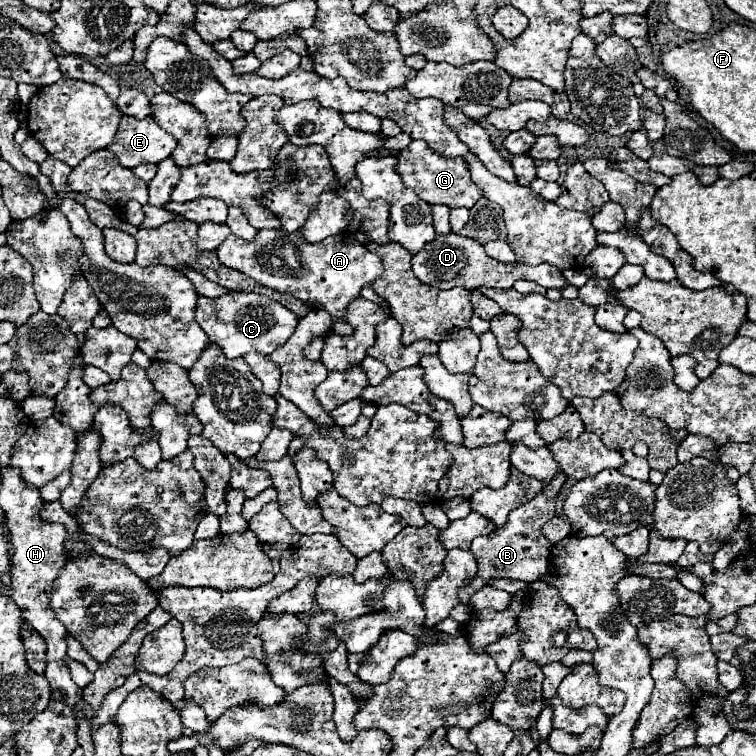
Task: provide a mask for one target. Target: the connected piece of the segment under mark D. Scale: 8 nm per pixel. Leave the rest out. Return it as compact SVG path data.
M448 233L448 235L436 235L434 241L426 243L426 247L412 257L412 271L414 275L436 289L452 289L452 287L464 287L464 289L476 289L476 287L496 287L496 289L510 289L518 279L534 281L542 287L550 289L566 289L568 281L564 279L562 271L554 265L540 263L540 265L526 265L526 263L500 263L496 259L490 259L484 253L484 247L468 237Z

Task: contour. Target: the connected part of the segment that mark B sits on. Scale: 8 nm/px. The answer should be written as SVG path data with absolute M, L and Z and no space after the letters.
M556 477L546 485L546 489L542 489L534 499L530 499L528 503L524 503L522 507L514 509L508 515L508 521L504 523L504 527L498 527L492 531L492 535L486 537L476 537L472 541L472 553L478 561L478 575L476 579L472 579L462 591L460 591L460 599L464 605L468 605L470 597L484 587L490 579L496 577L510 577L510 579L520 579L526 583L538 581L546 575L548 571L548 557L550 557L550 547L552 543L542 535L542 525L548 523L554 515L554 497L558 495L562 487L562 481L558 483Z

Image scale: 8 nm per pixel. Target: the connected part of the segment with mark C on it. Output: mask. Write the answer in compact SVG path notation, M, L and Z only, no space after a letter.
M226 293L216 299L200 297L196 307L196 321L210 341L218 343L224 349L228 359L242 357L250 351L260 351L270 355L274 349L284 345L298 325L298 317L280 305L278 301L260 295L260 293Z

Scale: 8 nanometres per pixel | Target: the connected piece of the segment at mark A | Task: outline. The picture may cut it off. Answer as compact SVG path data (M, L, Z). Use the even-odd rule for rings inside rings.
M260 229L252 241L230 235L218 247L218 259L220 263L256 279L264 287L292 293L310 309L324 309L332 317L342 319L346 315L346 307L356 297L360 297L360 289L380 277L382 259L376 253L368 251L362 243L356 243L356 239L348 239L346 233L328 237L322 243L308 243L300 231L302 229L296 229L292 233L280 229ZM290 245L296 249L298 259L288 261L284 257L284 249Z

